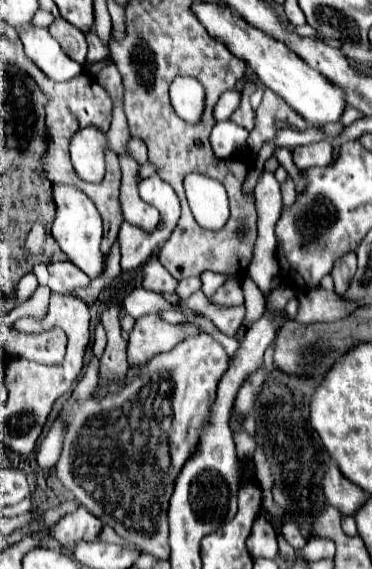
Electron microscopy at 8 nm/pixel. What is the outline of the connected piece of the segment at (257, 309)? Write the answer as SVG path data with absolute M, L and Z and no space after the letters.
M245 277L245 279L243 279L243 293L245 293L247 315L245 315L245 319L243 319L245 325L243 325L243 327L239 329L239 333L237 333L237 339L243 337L245 331L247 331L247 327L253 325L253 323L263 315L263 311L265 311L265 297L263 297L261 289L255 285L255 281L253 281L251 277Z

